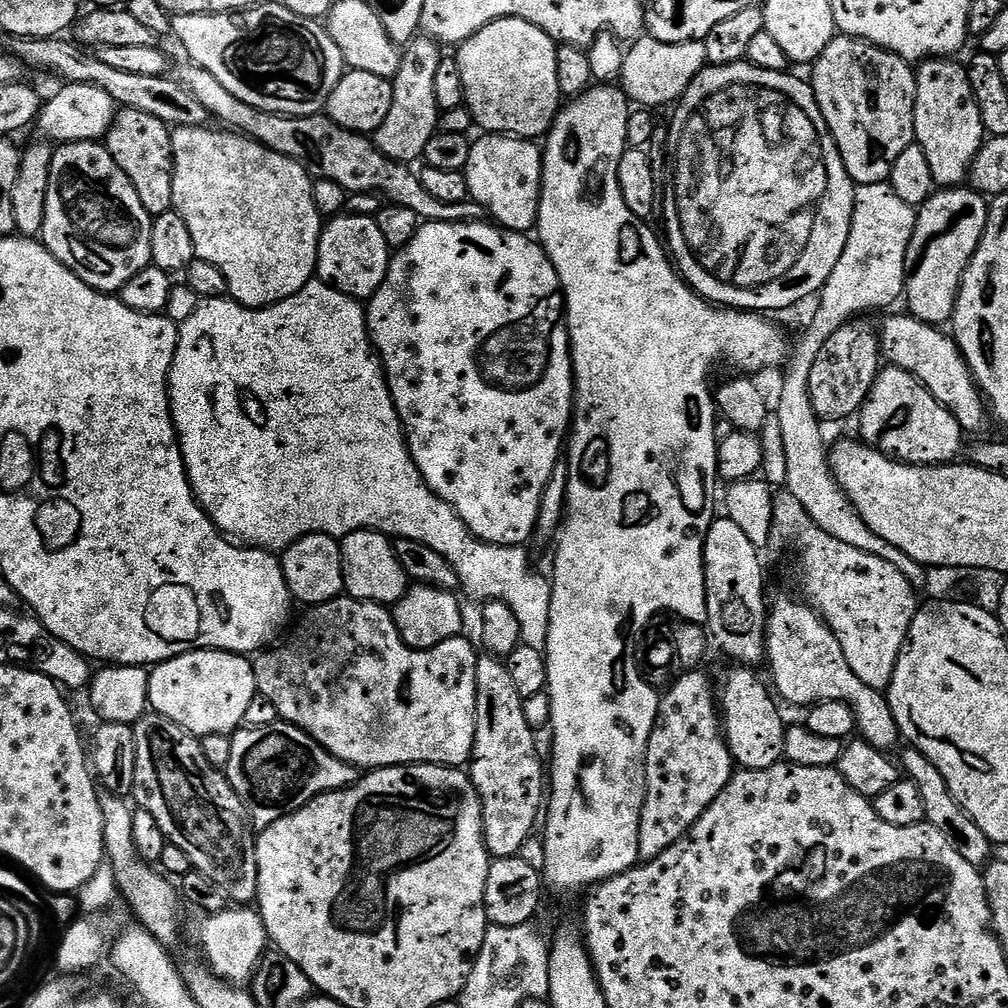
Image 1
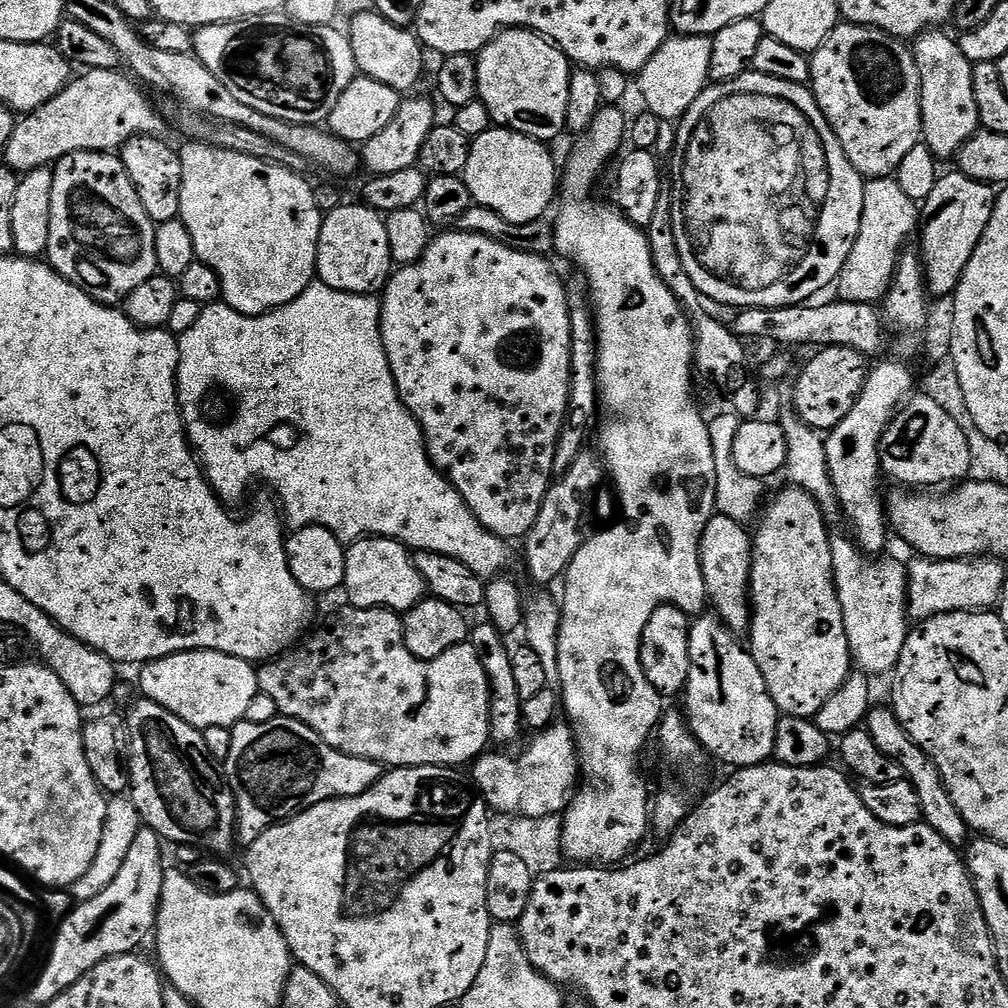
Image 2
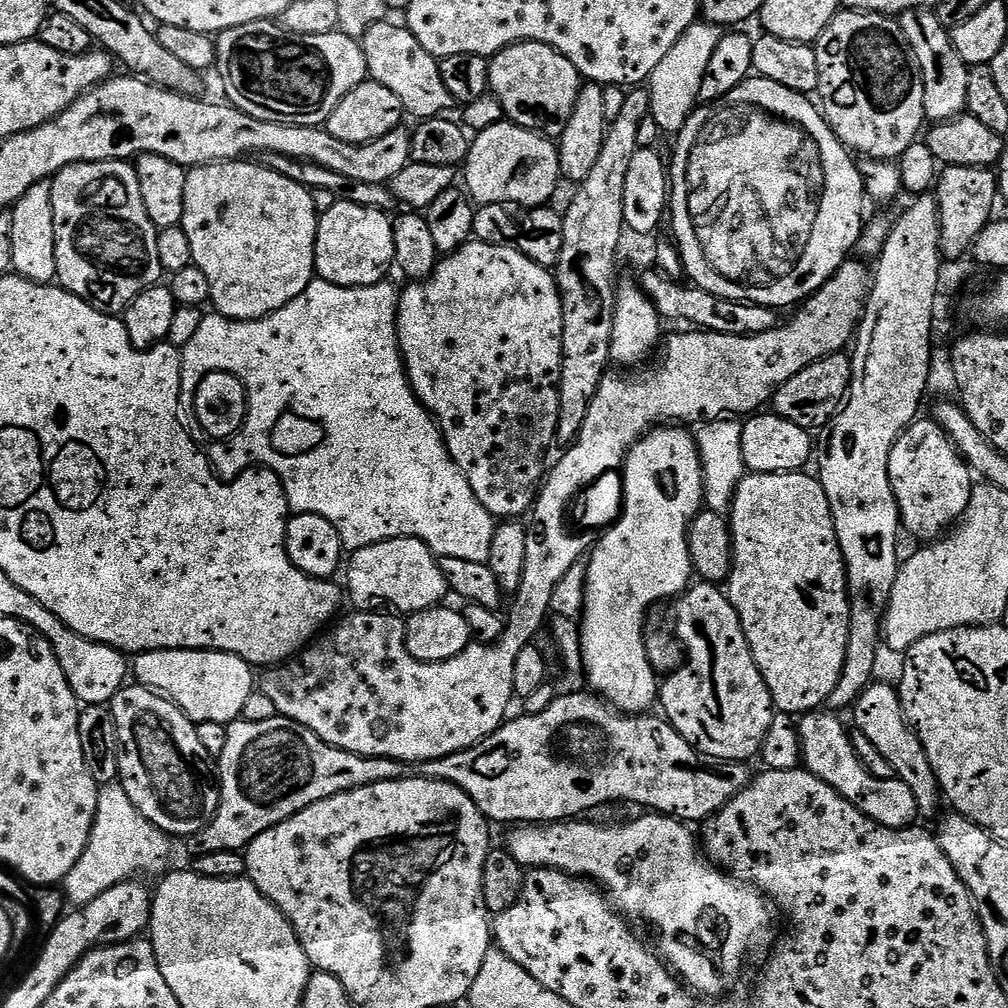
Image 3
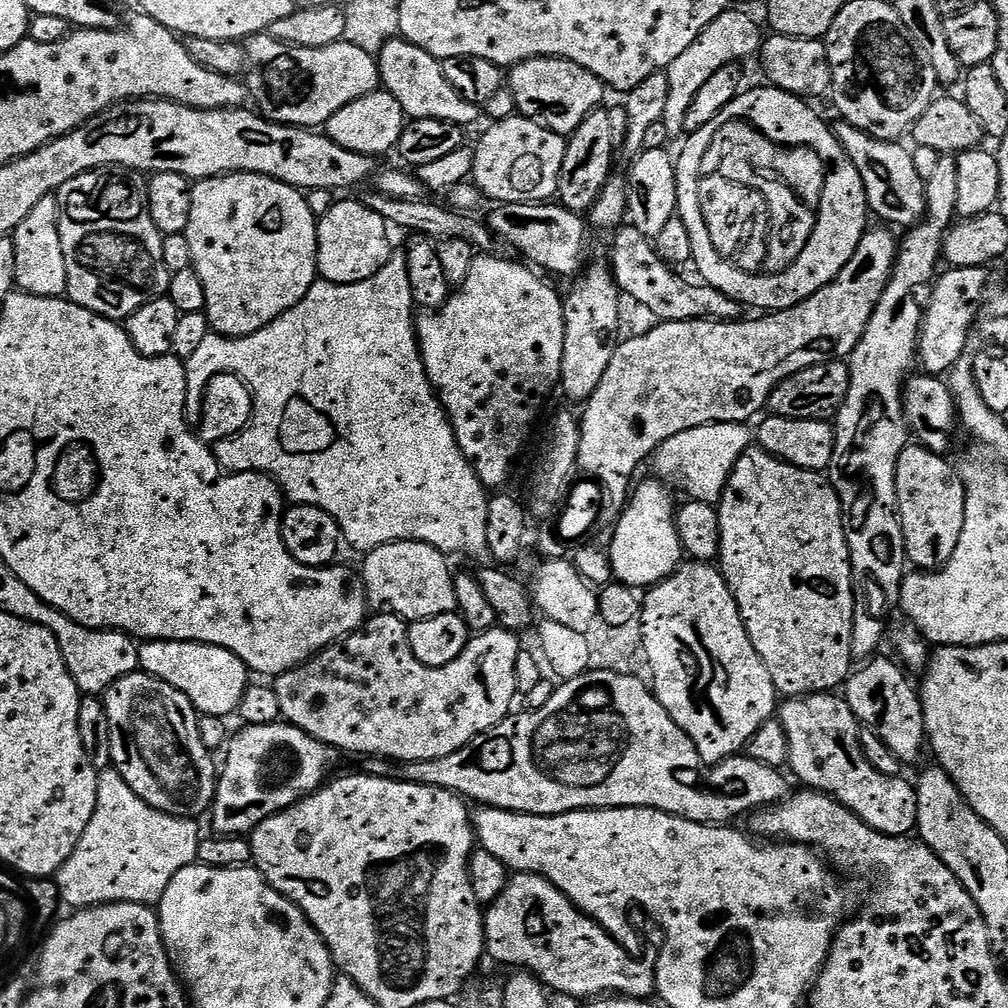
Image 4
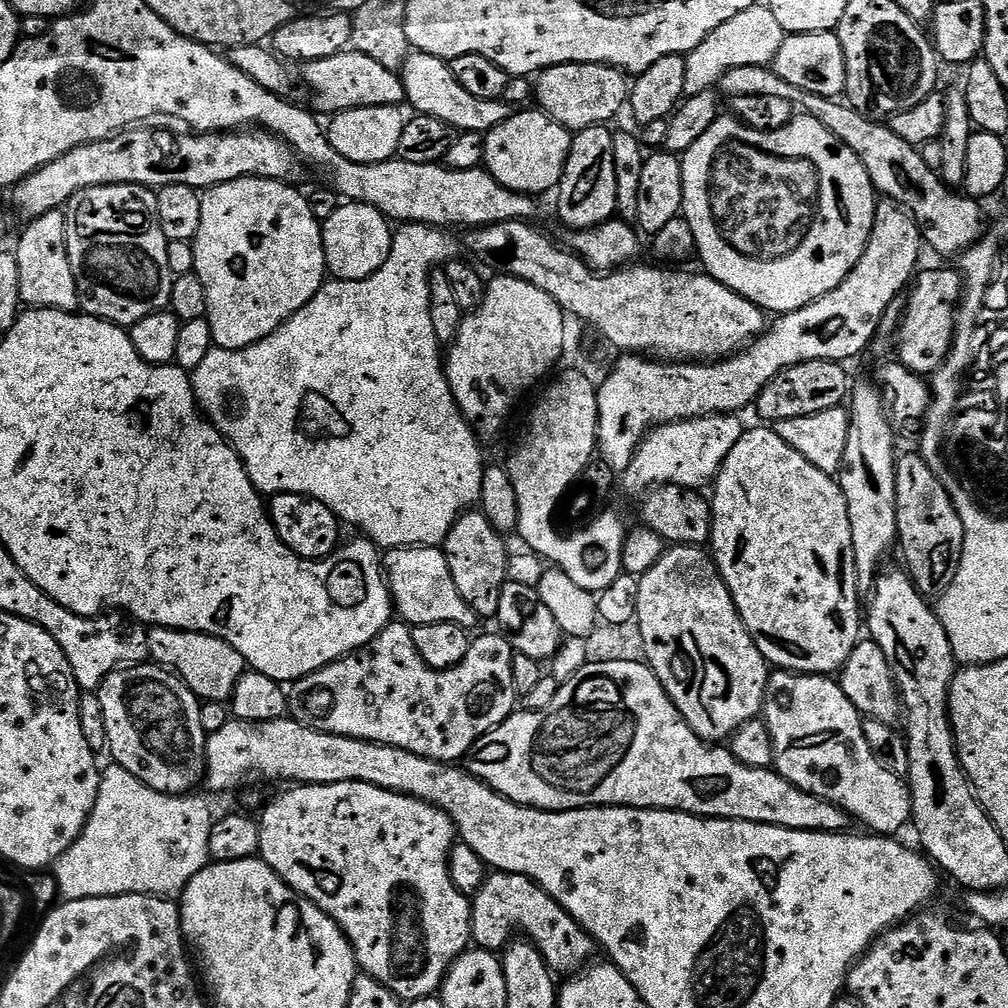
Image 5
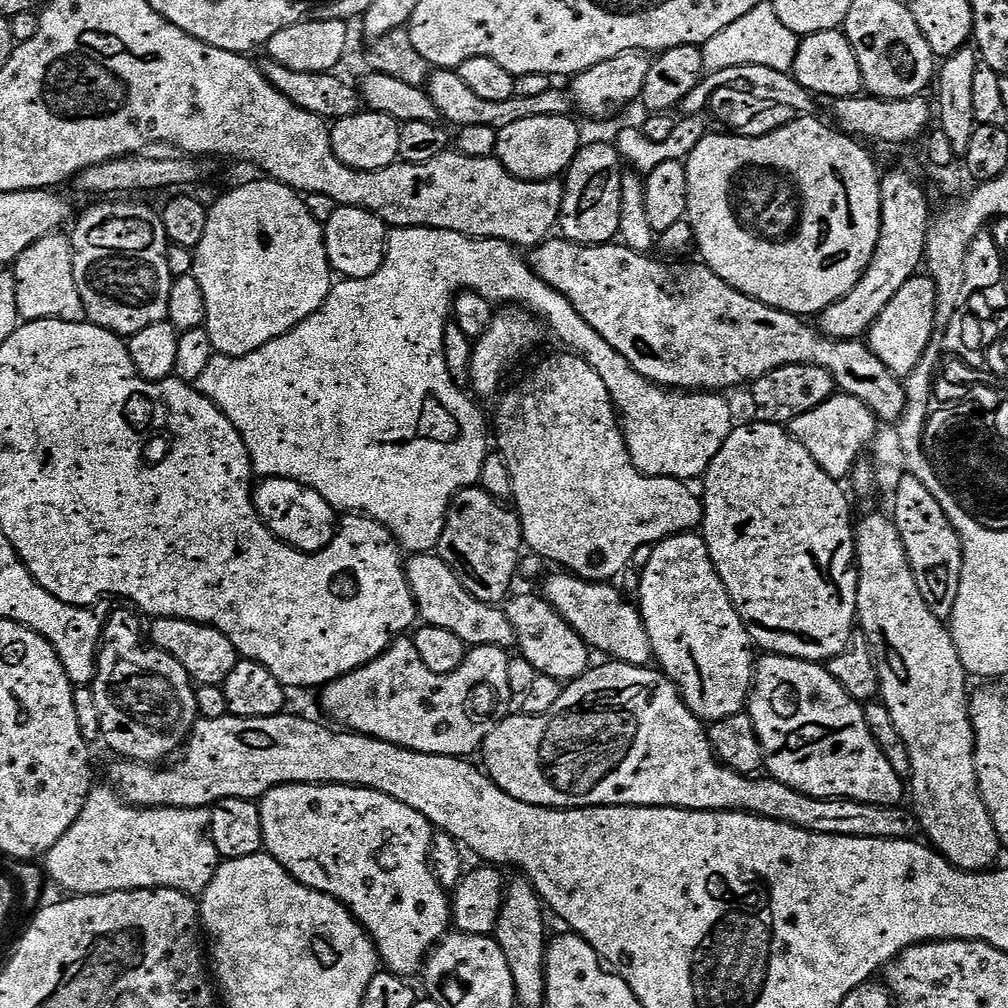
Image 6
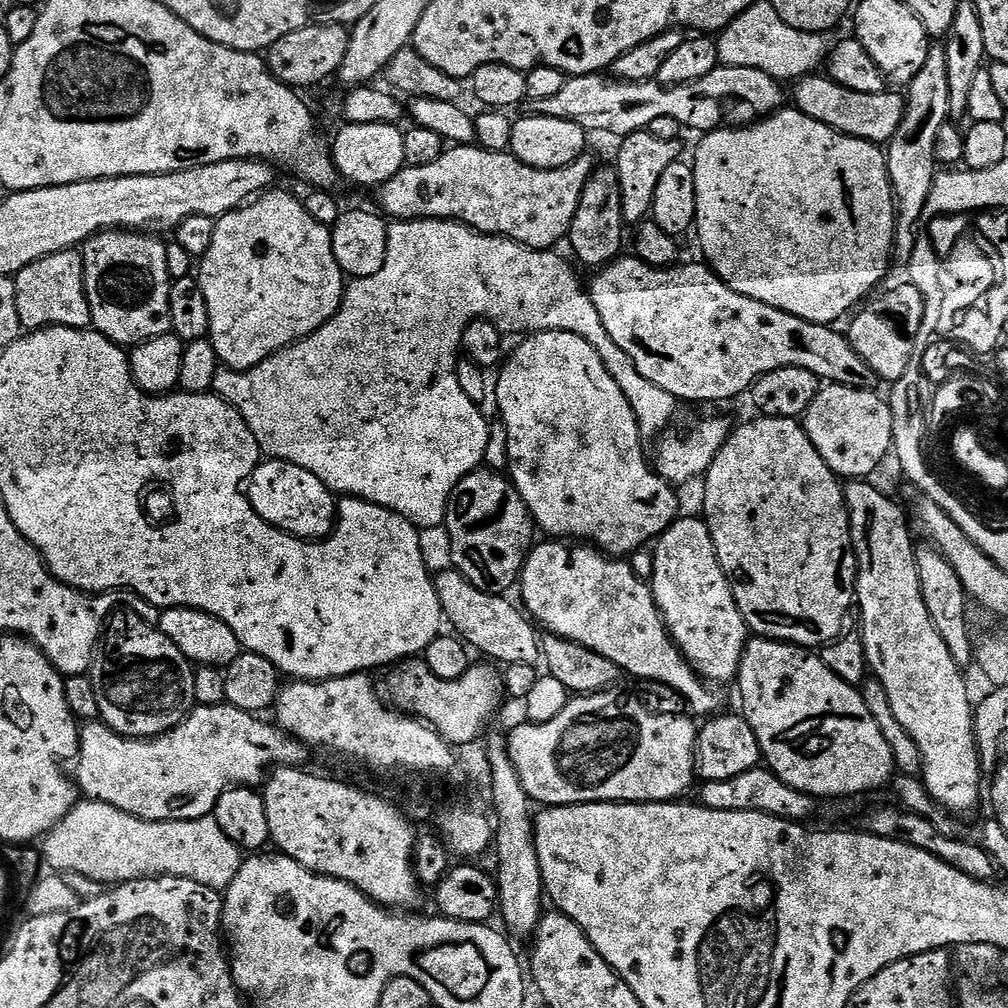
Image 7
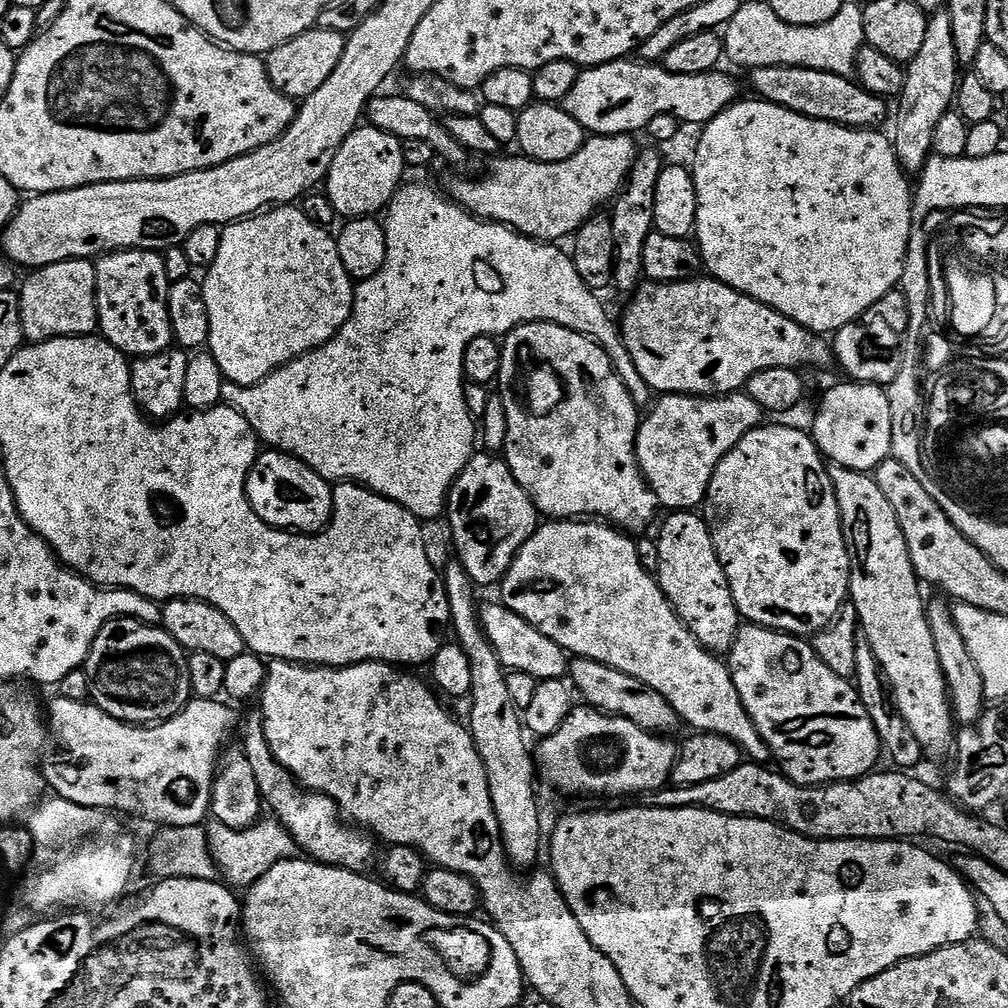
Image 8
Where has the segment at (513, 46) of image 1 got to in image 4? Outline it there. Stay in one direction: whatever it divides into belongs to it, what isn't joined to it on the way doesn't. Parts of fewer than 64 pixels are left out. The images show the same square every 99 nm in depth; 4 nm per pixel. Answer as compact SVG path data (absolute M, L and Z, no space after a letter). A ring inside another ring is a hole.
M543 56L515 65L507 73L506 87L514 94L519 115L538 122L546 130L565 138L571 136L604 100L606 86L590 70L558 56Z

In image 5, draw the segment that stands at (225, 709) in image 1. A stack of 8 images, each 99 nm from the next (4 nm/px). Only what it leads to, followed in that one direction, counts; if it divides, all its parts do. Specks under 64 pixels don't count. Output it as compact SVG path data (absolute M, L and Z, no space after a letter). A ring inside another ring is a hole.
M152 628L148 632L148 655L157 665L175 672L181 682L204 702L231 701L232 692L246 671L242 654L238 654L234 646L222 642L222 638L214 638L210 634L201 632Z

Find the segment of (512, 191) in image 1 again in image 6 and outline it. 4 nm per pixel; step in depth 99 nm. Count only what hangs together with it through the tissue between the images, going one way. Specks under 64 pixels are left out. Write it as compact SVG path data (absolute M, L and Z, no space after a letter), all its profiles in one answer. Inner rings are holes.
M539 116L522 118L496 134L496 159L522 180L554 180L563 177L574 158L580 153L580 128L567 116Z

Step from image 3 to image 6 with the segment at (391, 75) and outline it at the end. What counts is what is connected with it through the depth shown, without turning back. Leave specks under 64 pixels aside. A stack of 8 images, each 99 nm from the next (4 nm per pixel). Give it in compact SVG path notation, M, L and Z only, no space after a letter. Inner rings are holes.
M436 70L428 77L426 85L428 96L440 111L441 117L449 125L456 124L460 128L466 126L490 126L494 129L505 128L514 122L522 122L522 118L538 118L539 116L567 116L574 108L574 101L567 91L559 92L559 87L546 90L546 94L534 94L530 98L515 95L506 98L506 102L486 102L462 82L459 71Z

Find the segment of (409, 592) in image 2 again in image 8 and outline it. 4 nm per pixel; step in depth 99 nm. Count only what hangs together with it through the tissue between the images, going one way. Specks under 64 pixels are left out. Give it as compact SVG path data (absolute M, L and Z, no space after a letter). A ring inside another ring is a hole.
M502 602L488 604L479 609L480 622L484 626L484 632L488 635L488 640L494 646L498 658L504 663L508 672L521 672L530 674L539 682L542 680L563 680L568 675L570 663L569 653L564 651L558 642L550 642L542 630L534 630L526 618L514 614Z

